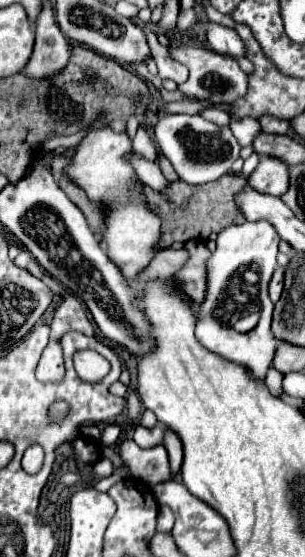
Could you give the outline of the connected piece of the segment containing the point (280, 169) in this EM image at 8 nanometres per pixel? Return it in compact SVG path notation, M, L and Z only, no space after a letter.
M261 156L257 168L249 176L249 184L271 196L283 196L289 188L289 170L283 160L273 160L269 156Z

